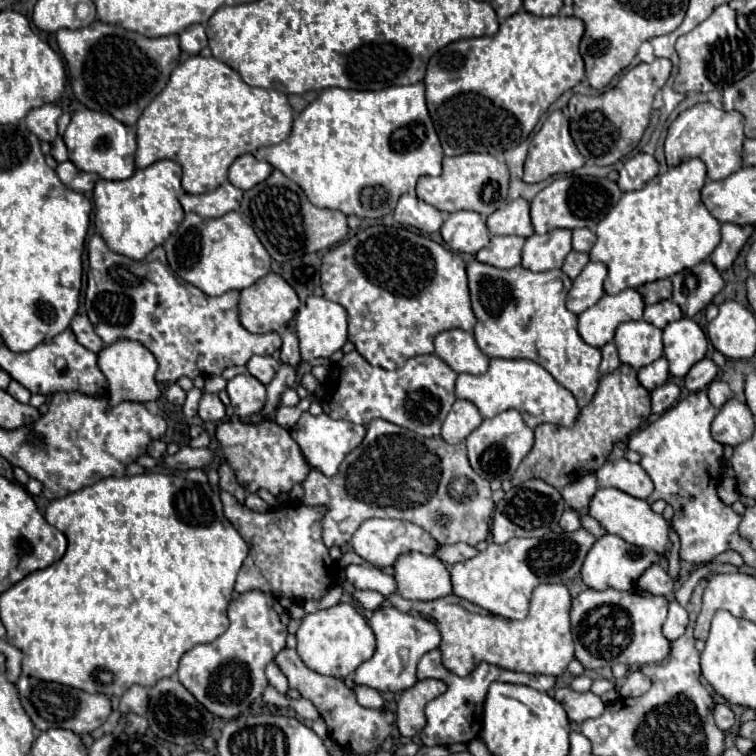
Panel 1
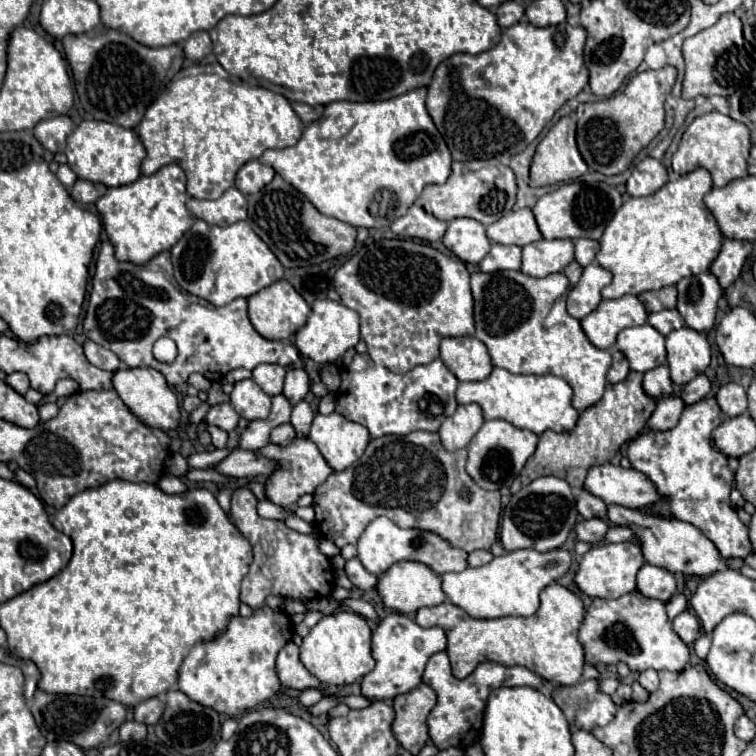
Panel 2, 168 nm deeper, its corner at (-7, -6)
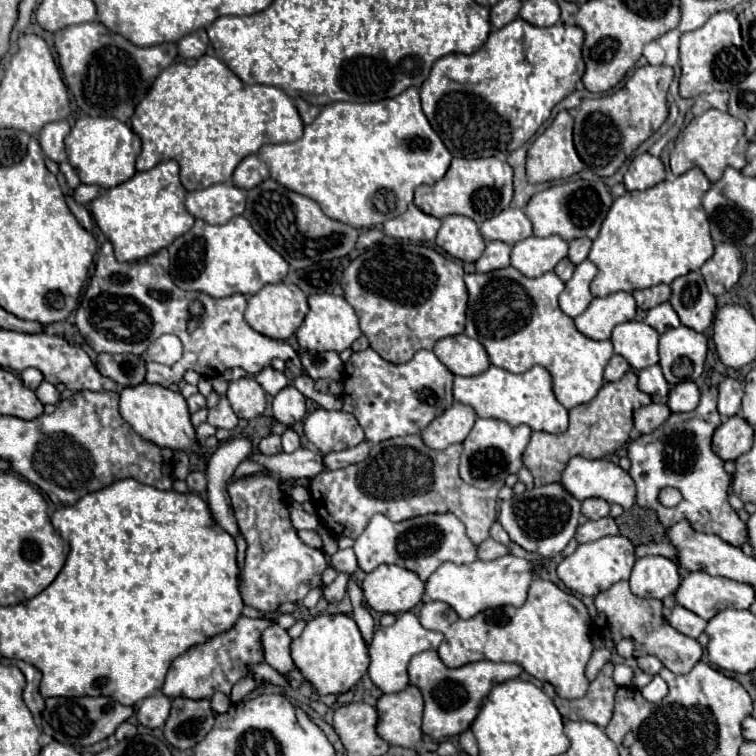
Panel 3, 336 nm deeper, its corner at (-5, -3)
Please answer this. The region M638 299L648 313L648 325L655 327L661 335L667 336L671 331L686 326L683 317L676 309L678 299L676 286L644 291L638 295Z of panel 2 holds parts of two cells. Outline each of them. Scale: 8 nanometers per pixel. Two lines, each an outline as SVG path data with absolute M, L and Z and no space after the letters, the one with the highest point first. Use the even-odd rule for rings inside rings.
M670 285L657 290L644 291L638 295L638 299L645 306L647 313L650 314L662 309L676 308L678 292L676 286Z
M676 308L662 309L659 312L648 314L648 325L655 327L664 336L686 326L683 317Z

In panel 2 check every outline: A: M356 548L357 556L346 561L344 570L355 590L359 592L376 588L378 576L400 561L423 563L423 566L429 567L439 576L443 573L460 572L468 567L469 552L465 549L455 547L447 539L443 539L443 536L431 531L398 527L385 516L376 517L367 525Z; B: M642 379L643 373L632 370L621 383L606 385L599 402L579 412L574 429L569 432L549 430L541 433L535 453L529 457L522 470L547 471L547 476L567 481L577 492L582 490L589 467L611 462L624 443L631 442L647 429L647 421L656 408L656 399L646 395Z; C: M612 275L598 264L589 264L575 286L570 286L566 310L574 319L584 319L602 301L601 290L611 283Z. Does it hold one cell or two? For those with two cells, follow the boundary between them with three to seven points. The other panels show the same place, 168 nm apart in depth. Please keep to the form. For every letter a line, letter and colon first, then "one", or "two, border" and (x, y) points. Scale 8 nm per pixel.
A: two, border (355, 556), (372, 574), (377, 576)
B: one
C: one

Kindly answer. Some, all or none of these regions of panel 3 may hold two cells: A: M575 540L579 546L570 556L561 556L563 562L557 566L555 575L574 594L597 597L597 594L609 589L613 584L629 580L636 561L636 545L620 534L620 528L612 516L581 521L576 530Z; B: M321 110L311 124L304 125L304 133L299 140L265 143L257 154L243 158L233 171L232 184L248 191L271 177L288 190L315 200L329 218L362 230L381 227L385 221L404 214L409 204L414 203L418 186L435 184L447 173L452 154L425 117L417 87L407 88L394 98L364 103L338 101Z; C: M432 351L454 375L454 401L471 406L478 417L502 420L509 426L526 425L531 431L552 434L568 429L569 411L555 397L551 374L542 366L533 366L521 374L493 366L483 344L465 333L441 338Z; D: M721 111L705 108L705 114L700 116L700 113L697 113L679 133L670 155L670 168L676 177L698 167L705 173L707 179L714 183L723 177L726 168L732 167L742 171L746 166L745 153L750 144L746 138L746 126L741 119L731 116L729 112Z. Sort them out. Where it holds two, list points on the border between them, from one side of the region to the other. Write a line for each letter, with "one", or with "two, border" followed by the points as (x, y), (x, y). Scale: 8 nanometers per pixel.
A: two, border (619, 533), (604, 535), (592, 541), (579, 544)
B: two, border (257, 154), (267, 166), (270, 176)
C: two, border (491, 364), (485, 371), (475, 375), (454, 375)
D: one

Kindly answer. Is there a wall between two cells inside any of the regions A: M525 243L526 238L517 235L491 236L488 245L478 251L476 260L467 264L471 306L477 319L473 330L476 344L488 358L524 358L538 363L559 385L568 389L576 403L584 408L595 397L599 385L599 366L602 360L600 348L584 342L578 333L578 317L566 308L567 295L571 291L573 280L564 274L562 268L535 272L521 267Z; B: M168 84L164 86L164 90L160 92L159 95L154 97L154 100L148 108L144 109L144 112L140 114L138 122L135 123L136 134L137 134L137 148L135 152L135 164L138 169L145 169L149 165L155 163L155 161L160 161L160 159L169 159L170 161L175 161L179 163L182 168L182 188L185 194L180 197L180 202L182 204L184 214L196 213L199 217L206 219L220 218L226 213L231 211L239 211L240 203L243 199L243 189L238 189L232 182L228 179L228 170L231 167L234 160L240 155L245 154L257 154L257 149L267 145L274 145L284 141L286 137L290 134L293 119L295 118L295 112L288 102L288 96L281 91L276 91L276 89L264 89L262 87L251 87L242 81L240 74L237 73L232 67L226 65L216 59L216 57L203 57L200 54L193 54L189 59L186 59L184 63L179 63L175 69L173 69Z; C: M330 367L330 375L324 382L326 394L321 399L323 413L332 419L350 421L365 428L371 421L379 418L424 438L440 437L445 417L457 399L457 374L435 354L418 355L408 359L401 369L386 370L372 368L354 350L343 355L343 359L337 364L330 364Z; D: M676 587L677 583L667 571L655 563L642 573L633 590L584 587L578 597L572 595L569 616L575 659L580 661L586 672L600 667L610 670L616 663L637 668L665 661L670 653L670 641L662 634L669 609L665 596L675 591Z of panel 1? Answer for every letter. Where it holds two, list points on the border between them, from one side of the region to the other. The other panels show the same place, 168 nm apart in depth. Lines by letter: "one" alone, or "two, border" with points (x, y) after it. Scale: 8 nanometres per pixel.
A: two, border (476, 260), (499, 268), (510, 268), (518, 264), (520, 265)
B: two, border (228, 181), (225, 180), (207, 192), (185, 192)
C: one
D: two, border (635, 588), (651, 594), (664, 596)

